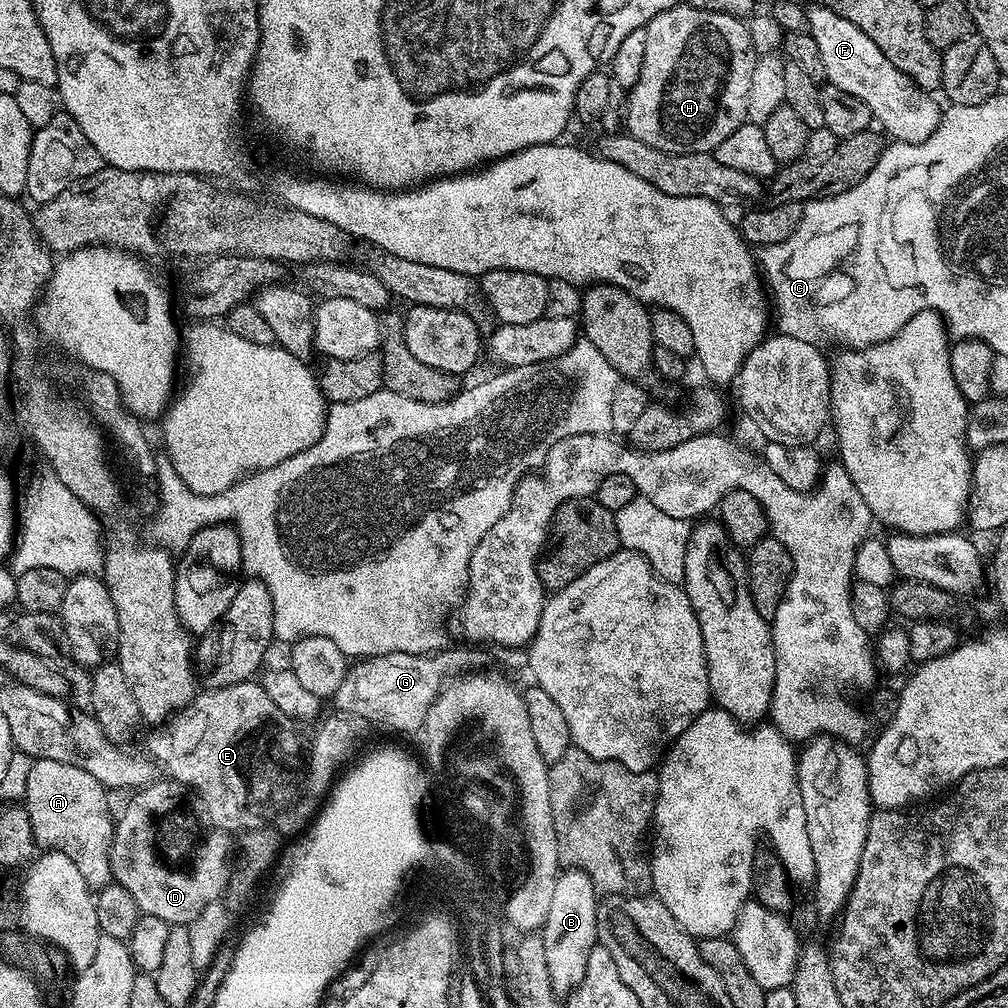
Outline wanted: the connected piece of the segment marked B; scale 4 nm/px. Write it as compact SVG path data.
M576 868L565 869L556 877L549 913L540 930L540 935L543 938L550 982L559 996L569 995L585 977L590 950L597 947L598 944L598 904L598 893L584 871Z

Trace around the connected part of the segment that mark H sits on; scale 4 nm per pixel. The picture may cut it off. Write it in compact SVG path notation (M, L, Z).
M678 2L670 10L662 10L646 26L646 55L642 62L642 74L638 82L627 93L628 96L628 128L627 135L638 138L638 142L646 142L646 146L654 146L654 150L662 150L670 154L694 154L695 152L713 152L718 142L723 142L727 136L734 134L738 126L748 120L748 95L750 94L750 78L756 65L756 51L750 42L747 23L741 17L730 14L718 14L706 10L694 10L687 2Z

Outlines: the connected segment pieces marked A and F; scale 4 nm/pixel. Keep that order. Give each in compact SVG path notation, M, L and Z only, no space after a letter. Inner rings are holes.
M32 760L24 776L24 800L30 814L30 826L41 849L61 852L78 866L88 887L99 890L113 883L112 863L108 855L112 845L114 816L108 813L109 793L78 766L66 762Z
M812 2L812 5L809 3L804 13L808 19L807 32L814 38L814 42L818 42L818 52L822 54L822 66L827 83L838 86L838 90L846 90L846 94L862 98L862 102L870 106L873 121L877 125L881 124L892 135L893 141L917 144L926 142L926 138L934 134L934 130L940 124L941 105L936 105L929 93L923 92L906 74L902 74L902 70L898 70L894 62L890 62L890 58L886 58L886 54L878 50L877 44L867 34L862 34L862 30L858 30L854 22L846 22L842 14L834 14L834 10L822 6L819 2Z

